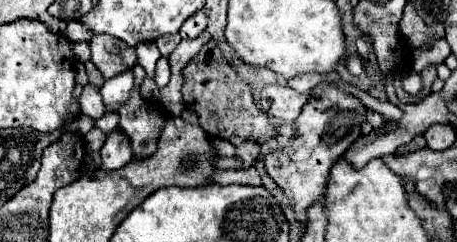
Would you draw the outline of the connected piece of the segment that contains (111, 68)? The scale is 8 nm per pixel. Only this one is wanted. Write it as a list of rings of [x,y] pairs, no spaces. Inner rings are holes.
[[[95,35],[89,43],[91,61],[105,79],[111,79],[137,63],[135,49],[113,35]]]

